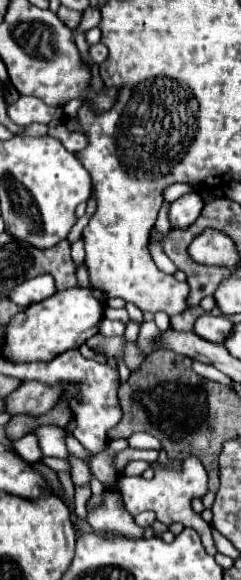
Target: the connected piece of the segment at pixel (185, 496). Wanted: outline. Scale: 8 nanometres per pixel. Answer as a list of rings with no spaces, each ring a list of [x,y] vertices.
[[[195,456],[184,459],[182,471],[163,468],[156,462],[153,462],[151,466],[155,474],[150,480],[143,479],[143,477],[119,477],[117,479],[117,487],[123,495],[125,507],[129,503],[127,511],[131,515],[139,515],[141,511],[151,511],[153,509],[157,513],[157,519],[163,525],[169,526],[171,523],[181,523],[185,527],[191,527],[199,533],[205,551],[209,555],[215,555],[217,547],[215,547],[215,541],[213,541],[213,535],[211,535],[211,525],[205,523],[201,519],[201,515],[197,515],[191,509],[191,499],[201,498],[208,492],[208,475],[201,461]]]

